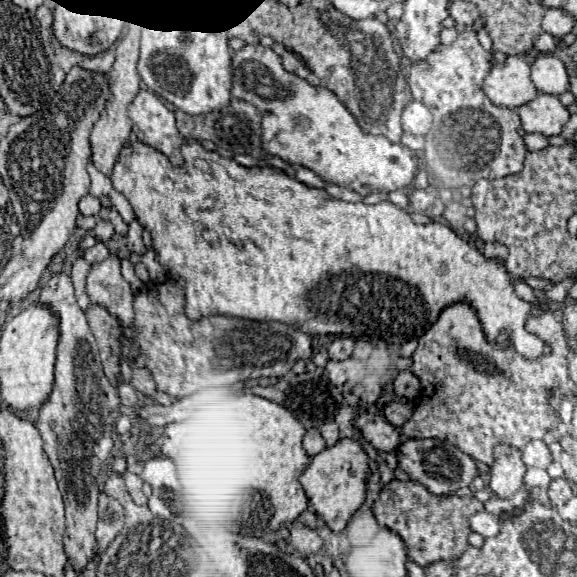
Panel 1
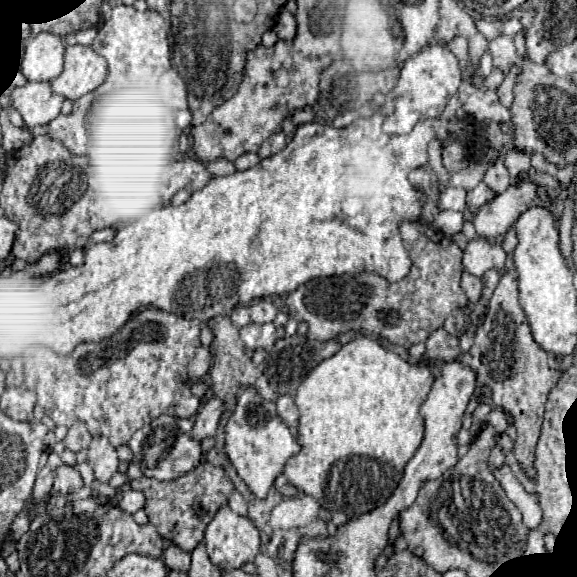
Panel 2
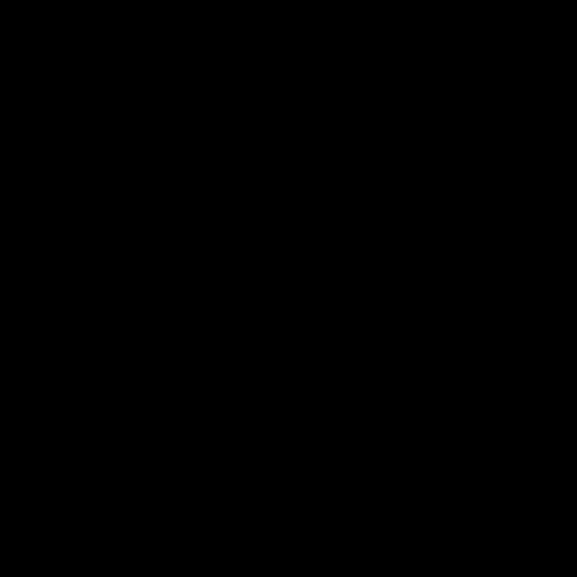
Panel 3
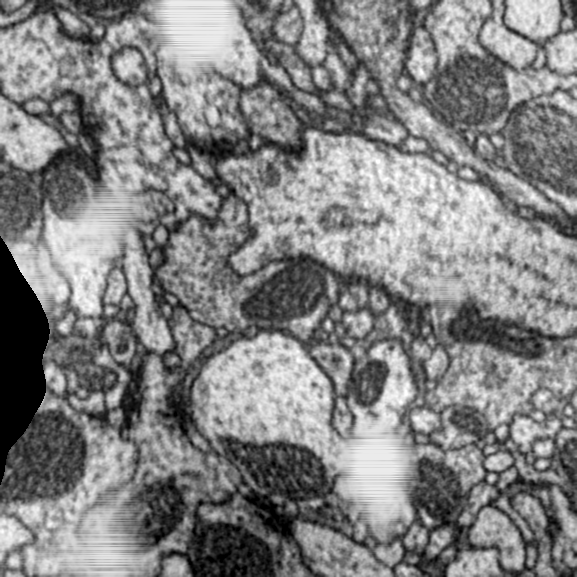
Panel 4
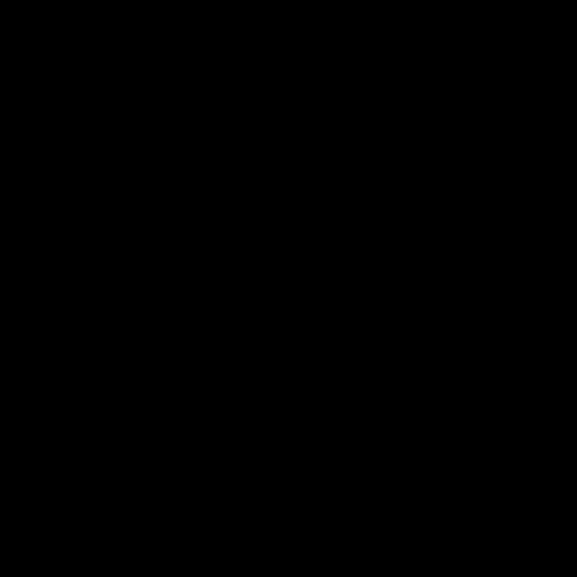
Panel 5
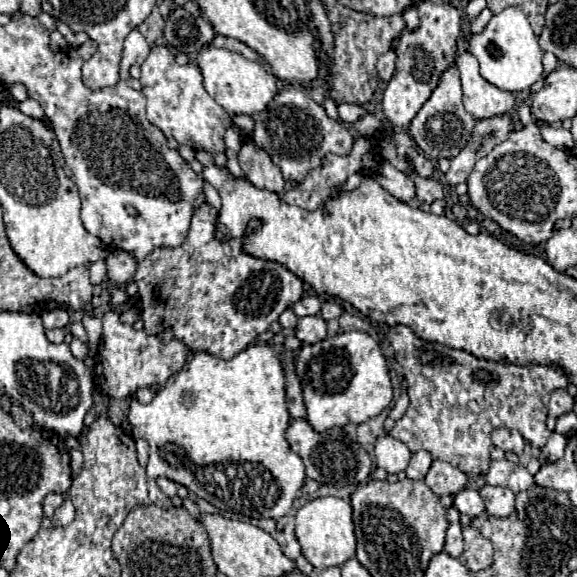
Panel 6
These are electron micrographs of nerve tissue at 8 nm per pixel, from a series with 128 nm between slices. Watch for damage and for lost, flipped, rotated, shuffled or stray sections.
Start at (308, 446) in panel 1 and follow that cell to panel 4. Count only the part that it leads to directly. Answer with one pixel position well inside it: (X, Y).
(344, 418)

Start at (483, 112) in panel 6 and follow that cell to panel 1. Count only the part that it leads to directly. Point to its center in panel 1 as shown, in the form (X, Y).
(508, 85)

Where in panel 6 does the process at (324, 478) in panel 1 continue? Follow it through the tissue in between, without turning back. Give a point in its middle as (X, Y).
(346, 377)

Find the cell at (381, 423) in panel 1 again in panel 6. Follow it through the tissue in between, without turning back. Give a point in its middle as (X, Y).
(391, 456)

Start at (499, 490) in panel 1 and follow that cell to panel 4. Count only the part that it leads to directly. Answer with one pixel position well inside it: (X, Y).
(525, 431)

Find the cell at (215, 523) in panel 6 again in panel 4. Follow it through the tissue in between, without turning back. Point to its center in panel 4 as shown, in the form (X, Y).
(328, 552)

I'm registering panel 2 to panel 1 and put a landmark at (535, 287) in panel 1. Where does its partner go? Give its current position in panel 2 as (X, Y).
(61, 279)

